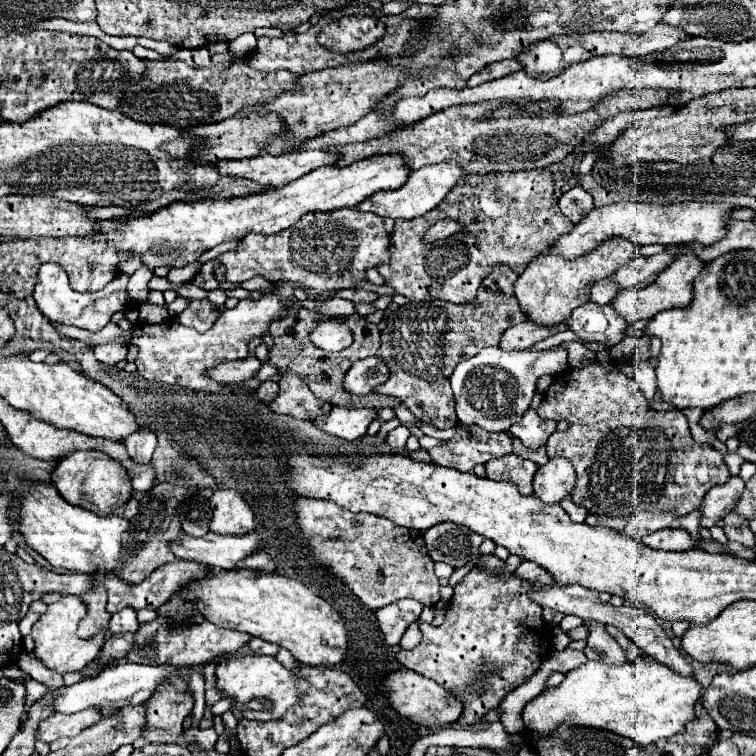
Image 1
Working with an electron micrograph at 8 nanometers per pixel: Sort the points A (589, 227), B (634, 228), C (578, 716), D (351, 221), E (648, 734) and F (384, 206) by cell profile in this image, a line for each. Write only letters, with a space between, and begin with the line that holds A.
A B
C E
D
F

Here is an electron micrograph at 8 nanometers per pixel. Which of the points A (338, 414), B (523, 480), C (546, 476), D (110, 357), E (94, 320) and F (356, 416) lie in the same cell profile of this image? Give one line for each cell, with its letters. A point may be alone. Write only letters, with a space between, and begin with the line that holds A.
A F
B
C
D
E

